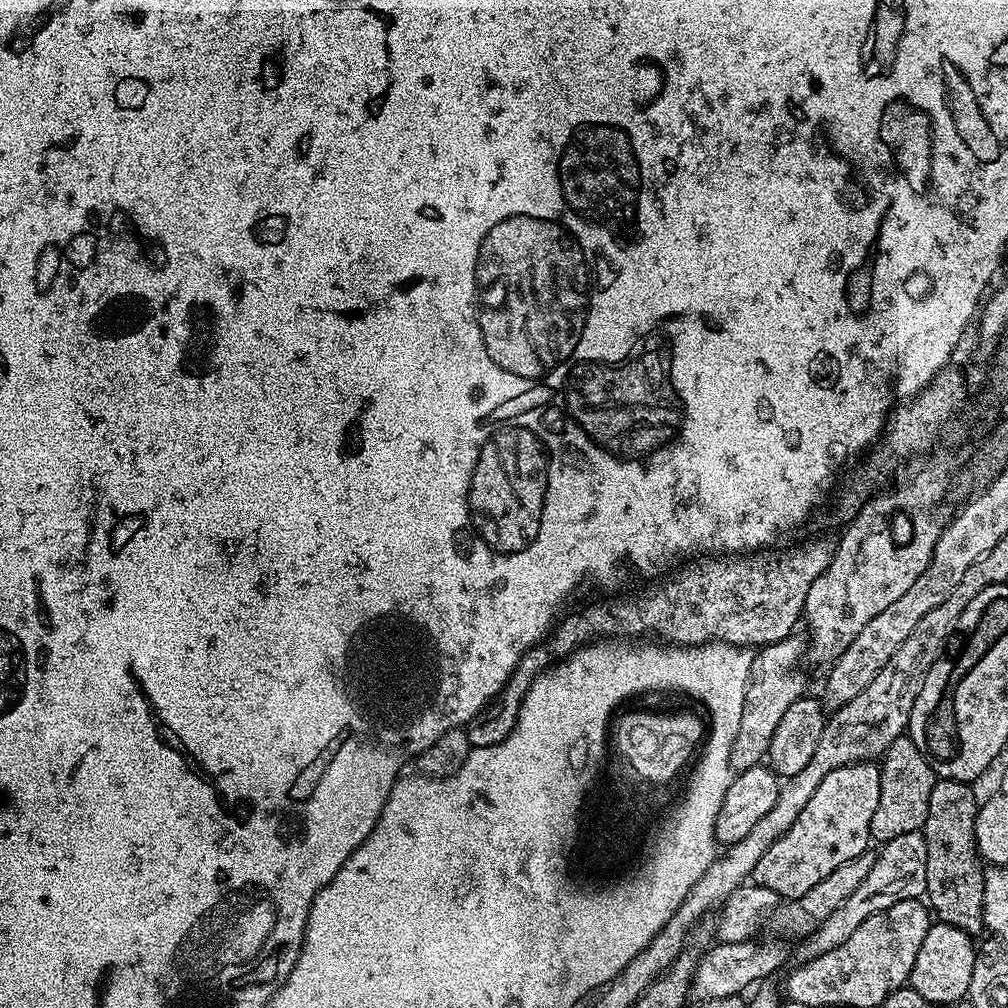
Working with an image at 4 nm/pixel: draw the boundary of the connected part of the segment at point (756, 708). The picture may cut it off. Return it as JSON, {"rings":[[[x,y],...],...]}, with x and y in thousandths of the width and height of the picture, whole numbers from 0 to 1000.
{"rings":[[[787,629],[771,639],[759,639],[749,648],[744,674],[738,683],[738,693],[732,702],[732,728],[724,744],[722,761],[727,767],[744,764],[761,751],[764,732],[768,730],[768,724],[772,724],[776,708],[799,689],[798,671],[790,664],[794,654],[800,651],[800,635],[795,631]]]}

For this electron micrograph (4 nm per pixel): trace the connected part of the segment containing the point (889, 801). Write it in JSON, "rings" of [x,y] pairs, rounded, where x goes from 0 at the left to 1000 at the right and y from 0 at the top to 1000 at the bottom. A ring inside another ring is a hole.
{"rings":[[[900,728],[883,736],[883,740],[872,755],[872,760],[871,804],[867,804],[867,812],[863,812],[865,833],[880,835],[891,831],[891,827],[914,824],[921,811],[923,784],[927,784],[931,773],[929,765],[919,756],[915,744],[907,740],[904,730]]]}

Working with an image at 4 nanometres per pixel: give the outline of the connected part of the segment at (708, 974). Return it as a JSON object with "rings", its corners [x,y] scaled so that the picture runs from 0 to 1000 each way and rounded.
{"rings":[[[747,931],[740,935],[728,935],[727,937],[707,936],[695,947],[694,957],[690,960],[690,968],[687,972],[686,991],[693,994],[708,990],[724,990],[741,985],[747,978],[761,973],[758,972],[761,968],[768,967],[781,954],[782,948],[784,952],[783,934],[781,932],[754,932]]]}

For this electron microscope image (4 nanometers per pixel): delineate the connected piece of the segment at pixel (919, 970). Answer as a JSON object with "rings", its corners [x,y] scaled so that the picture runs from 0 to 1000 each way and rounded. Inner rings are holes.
{"rings":[[[926,916],[921,922],[915,938],[911,938],[911,950],[907,950],[907,962],[903,969],[903,979],[919,994],[927,994],[931,998],[948,996],[957,991],[962,982],[962,970],[966,970],[966,954],[969,938],[959,925],[950,923],[941,917]]]}

